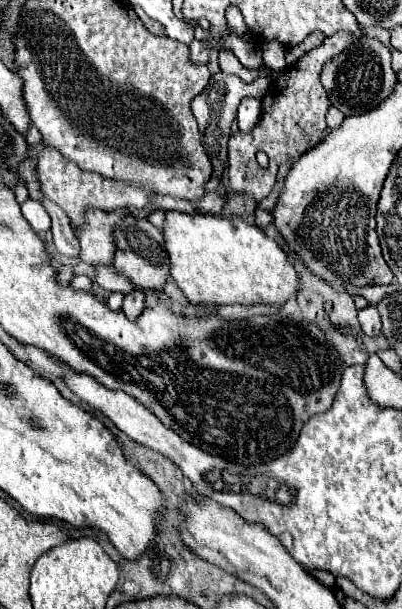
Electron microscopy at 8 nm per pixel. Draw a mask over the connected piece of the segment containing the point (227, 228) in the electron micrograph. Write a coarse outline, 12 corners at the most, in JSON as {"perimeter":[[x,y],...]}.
{"perimeter":[[165,211],[193,305],[285,305],[291,257],[241,215]]}

